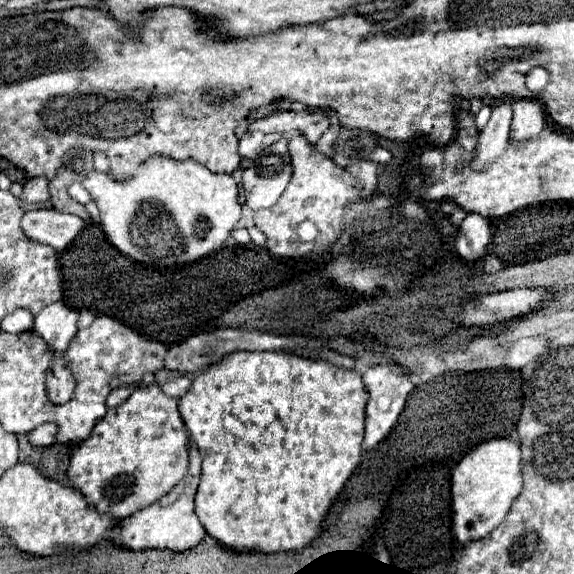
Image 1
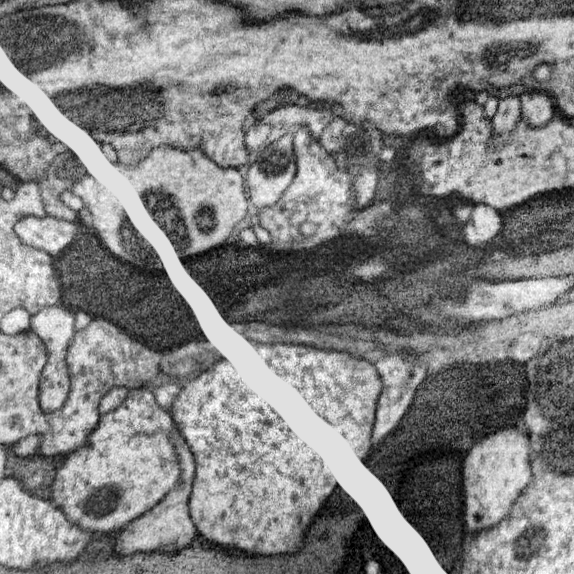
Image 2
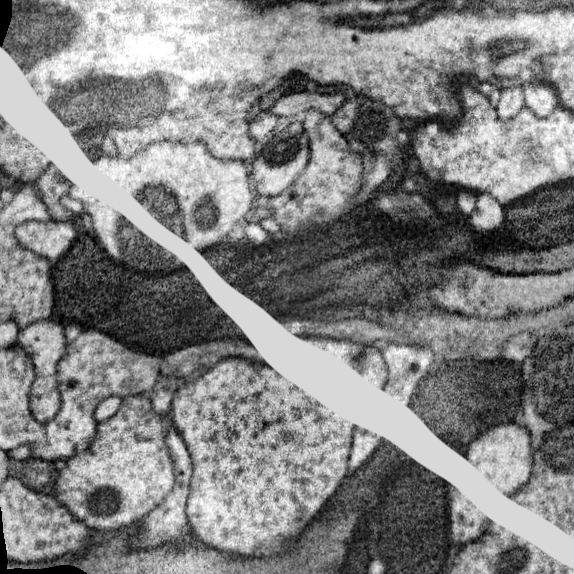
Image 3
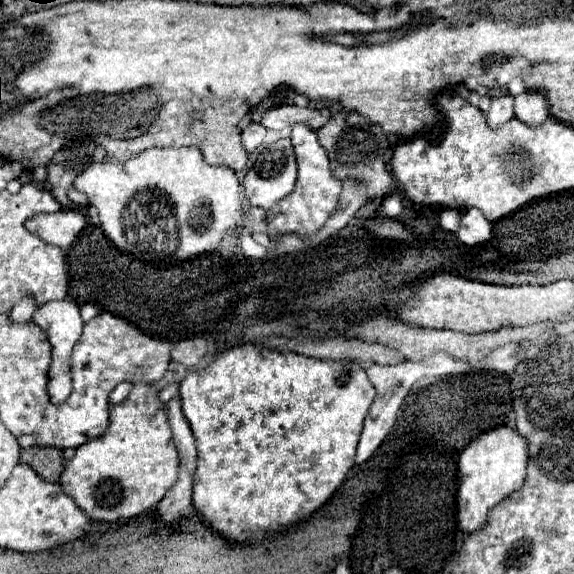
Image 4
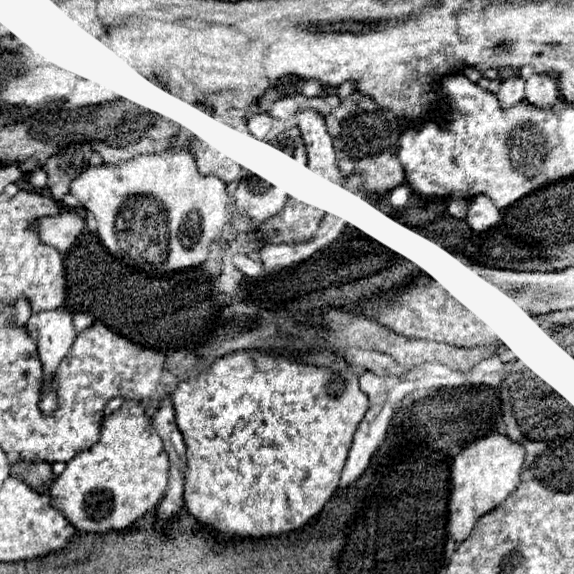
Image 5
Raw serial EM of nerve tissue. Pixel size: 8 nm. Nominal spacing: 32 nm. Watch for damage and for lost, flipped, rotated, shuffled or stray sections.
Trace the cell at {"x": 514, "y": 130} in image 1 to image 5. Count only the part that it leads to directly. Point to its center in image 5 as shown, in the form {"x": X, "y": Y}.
{"x": 542, "y": 92}

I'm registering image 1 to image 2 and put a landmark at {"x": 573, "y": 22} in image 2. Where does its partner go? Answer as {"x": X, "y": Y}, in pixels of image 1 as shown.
{"x": 567, "y": 27}

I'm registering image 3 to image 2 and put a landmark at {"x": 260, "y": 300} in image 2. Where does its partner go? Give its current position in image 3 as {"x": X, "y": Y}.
{"x": 263, "y": 294}

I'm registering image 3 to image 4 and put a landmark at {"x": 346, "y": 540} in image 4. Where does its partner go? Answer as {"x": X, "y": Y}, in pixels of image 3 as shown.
{"x": 340, "y": 548}

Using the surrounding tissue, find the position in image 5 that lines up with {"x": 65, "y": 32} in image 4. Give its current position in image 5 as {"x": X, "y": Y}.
{"x": 77, "y": 15}

